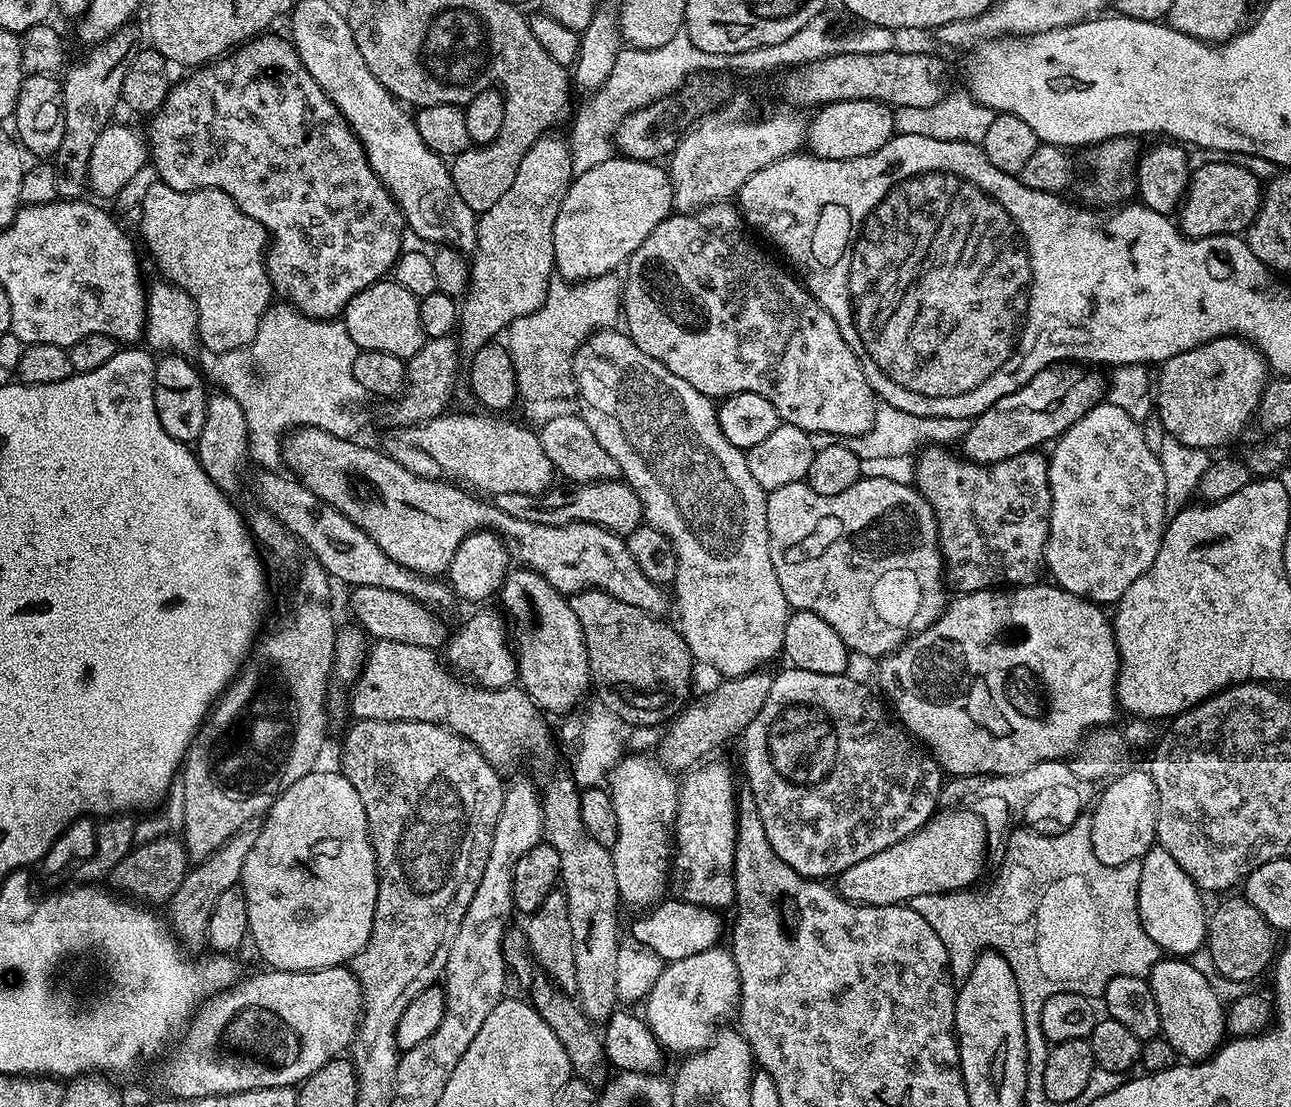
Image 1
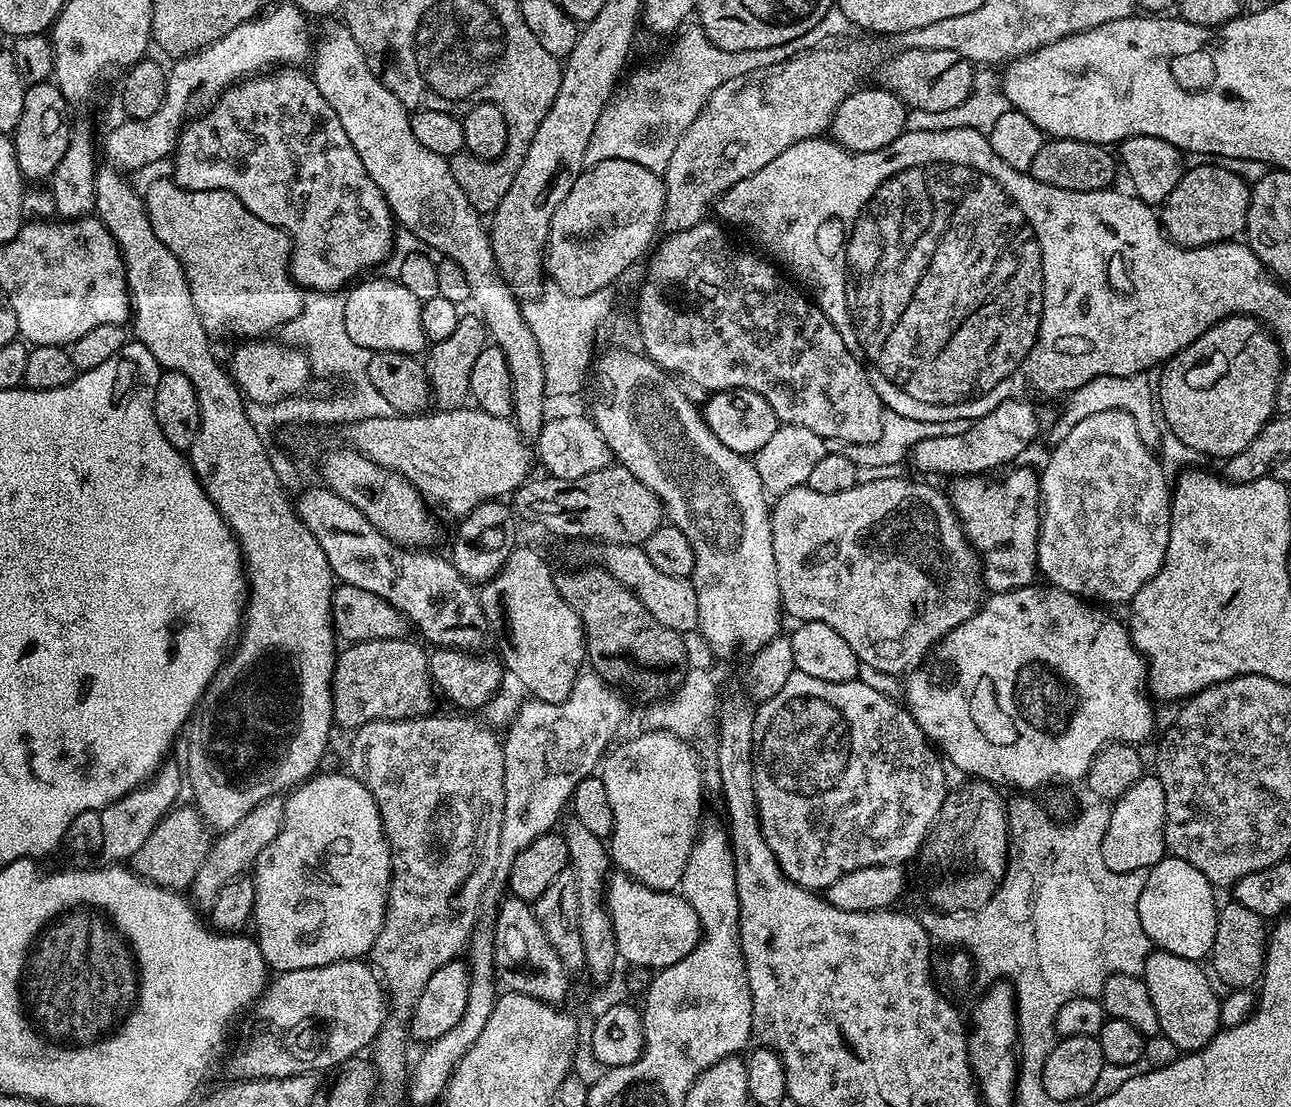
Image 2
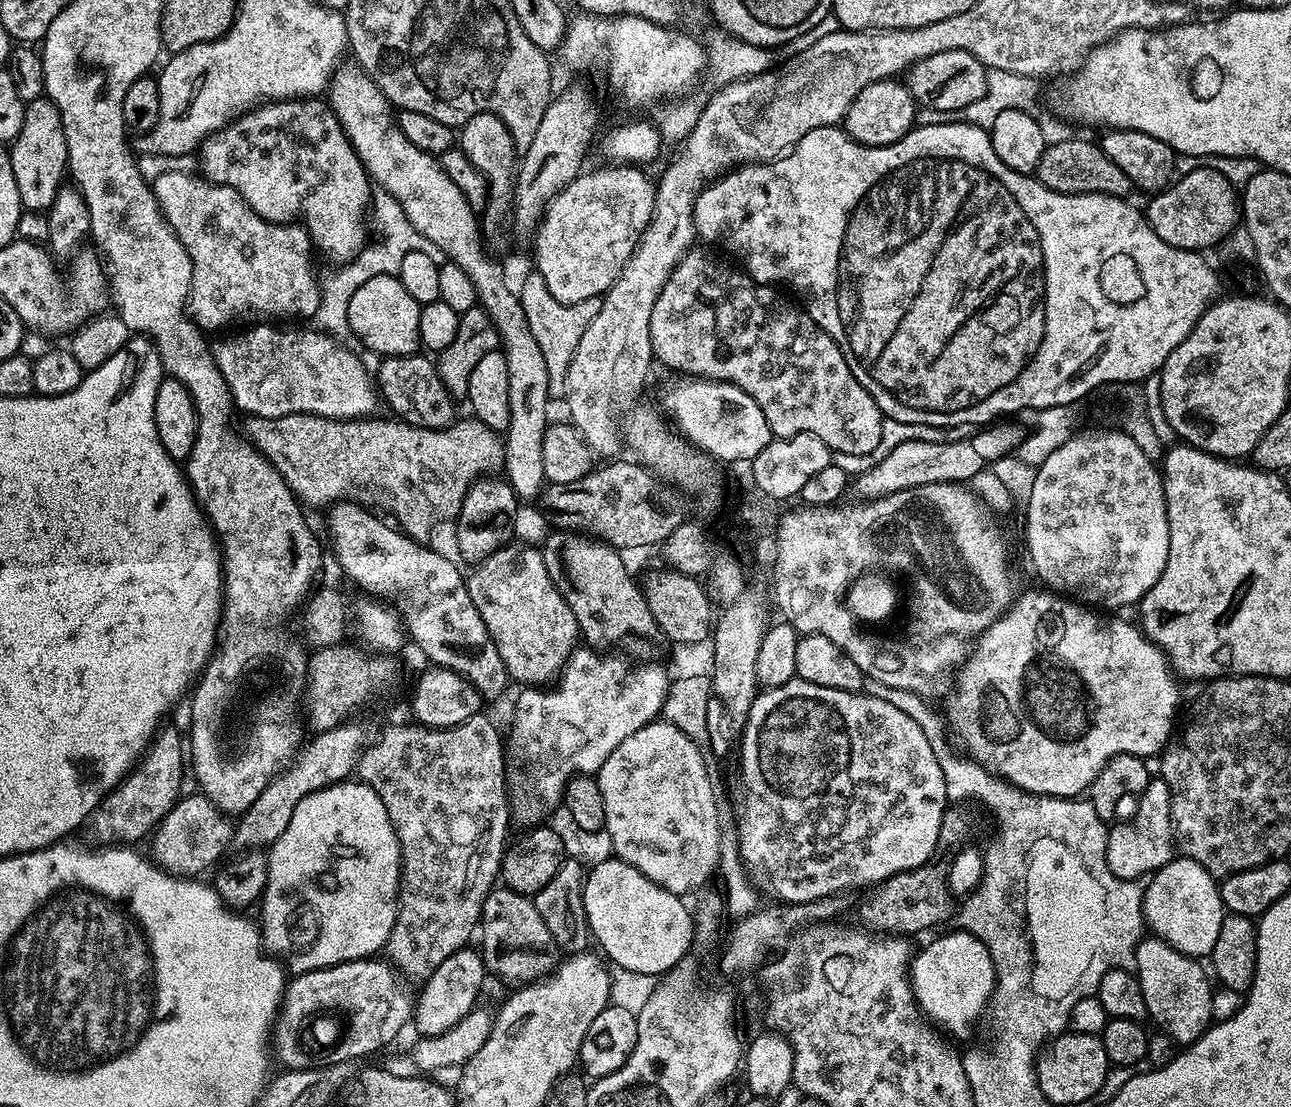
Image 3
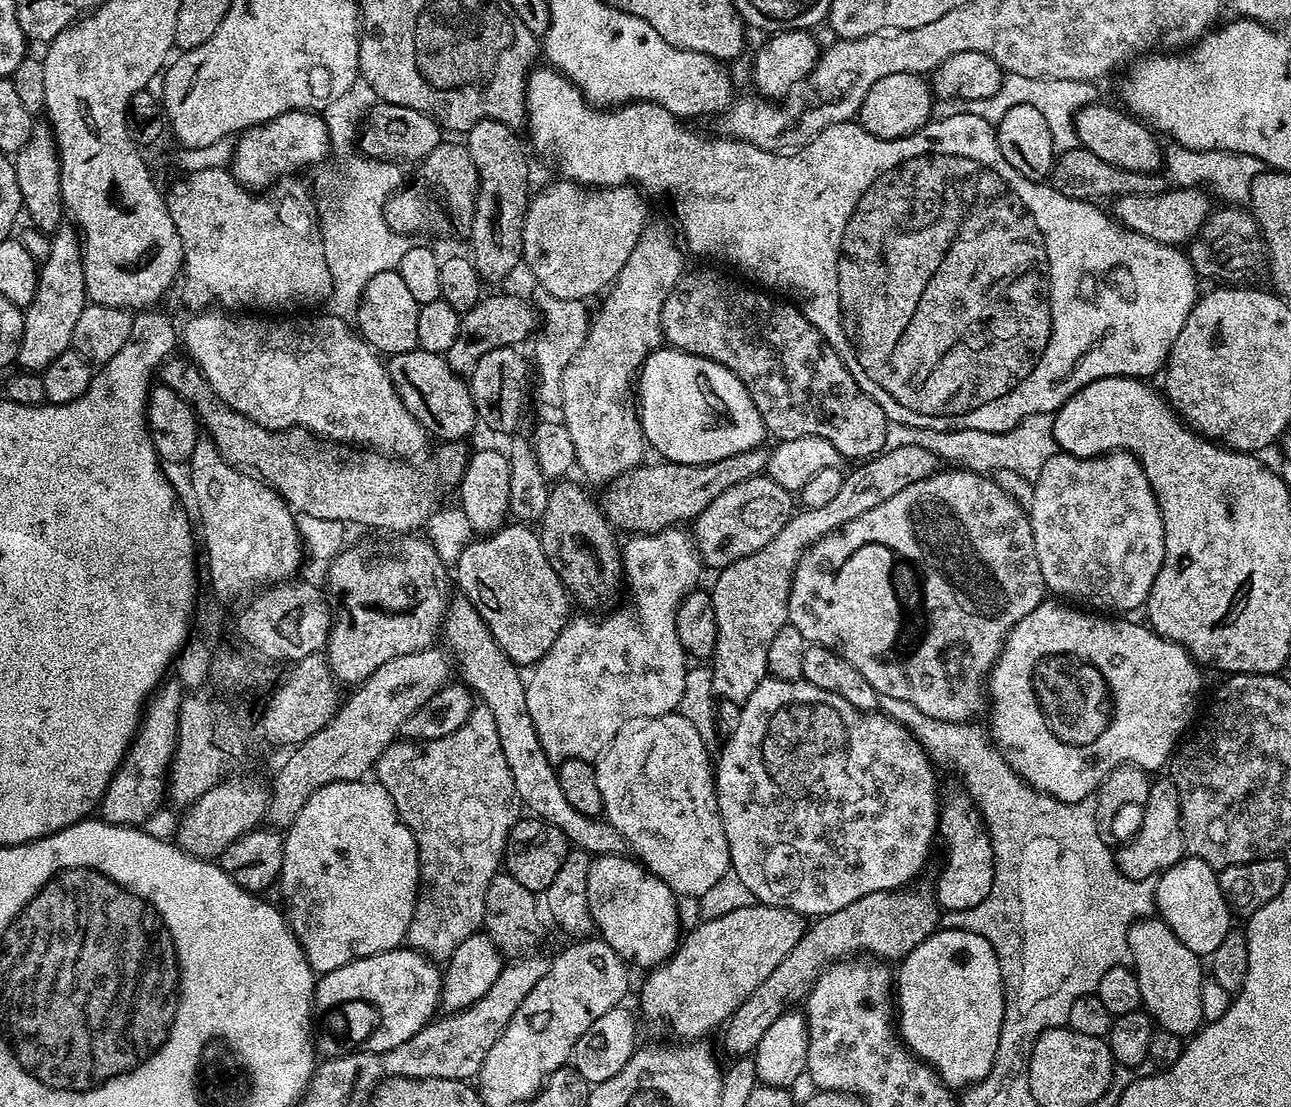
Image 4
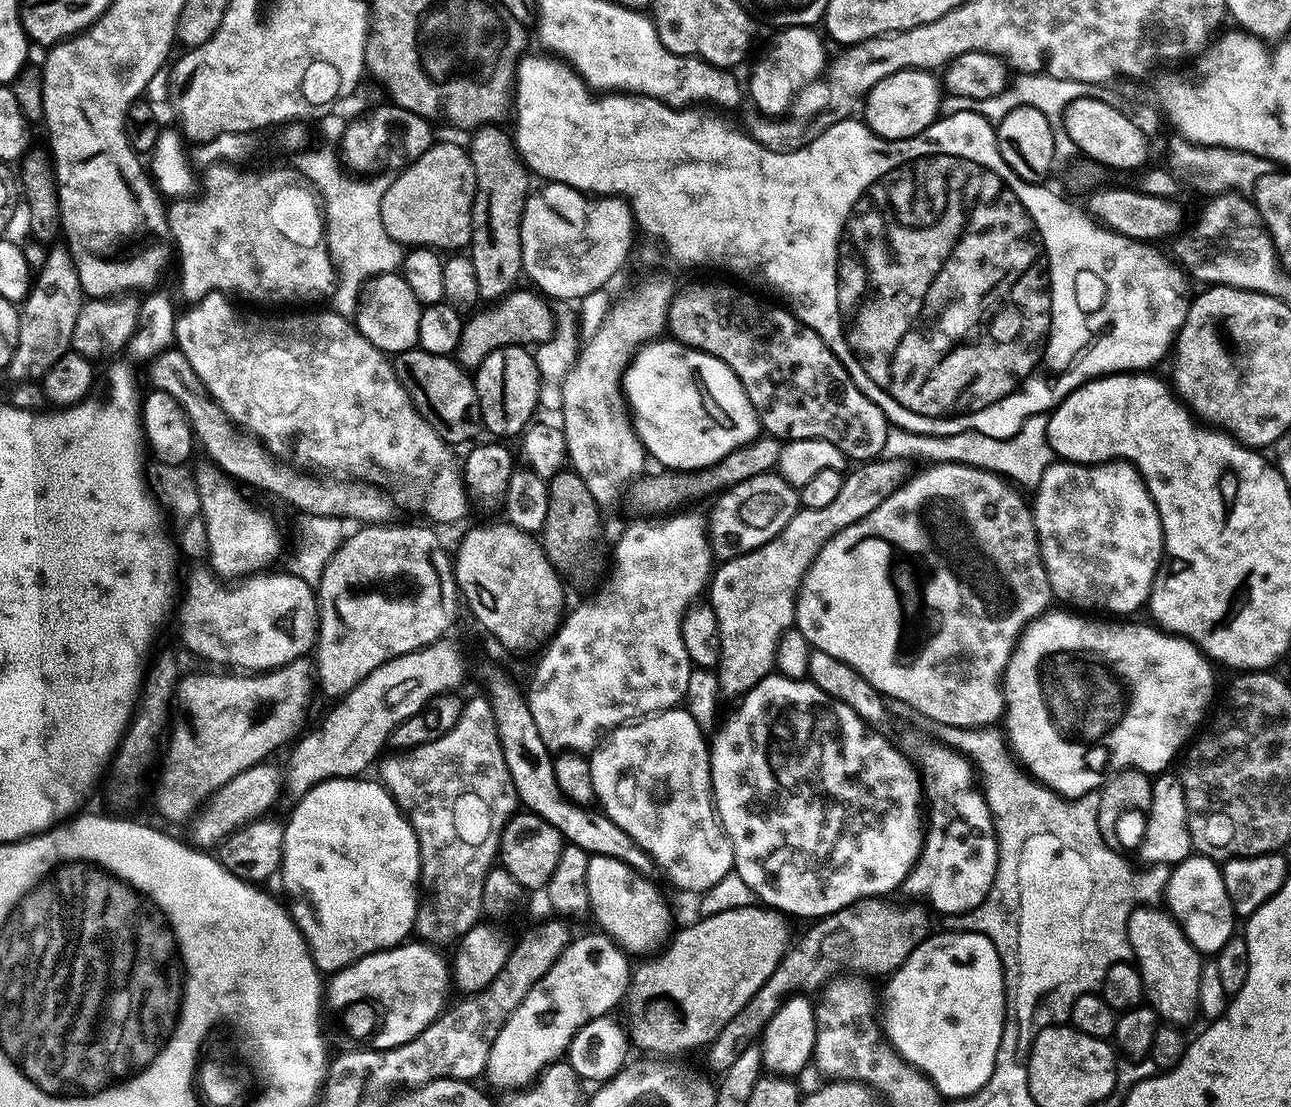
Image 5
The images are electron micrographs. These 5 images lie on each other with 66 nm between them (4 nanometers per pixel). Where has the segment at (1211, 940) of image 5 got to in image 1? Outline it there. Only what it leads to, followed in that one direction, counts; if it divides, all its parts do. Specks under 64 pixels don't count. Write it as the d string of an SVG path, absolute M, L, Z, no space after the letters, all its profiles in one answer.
M1153 845L1140 861L1138 914L1143 929L1161 951L1186 958L1195 955L1207 941L1207 915L1196 883L1164 847Z

